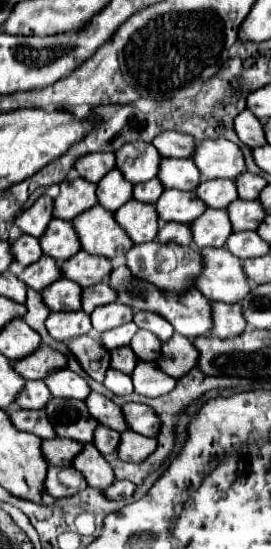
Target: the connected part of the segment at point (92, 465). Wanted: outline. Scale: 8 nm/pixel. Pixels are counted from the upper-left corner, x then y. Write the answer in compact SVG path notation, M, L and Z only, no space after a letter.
M93 443L83 445L81 453L73 459L73 467L85 477L85 481L91 487L95 487L99 491L107 489L115 481L111 465L103 459L103 455L99 455L99 451L95 449Z

